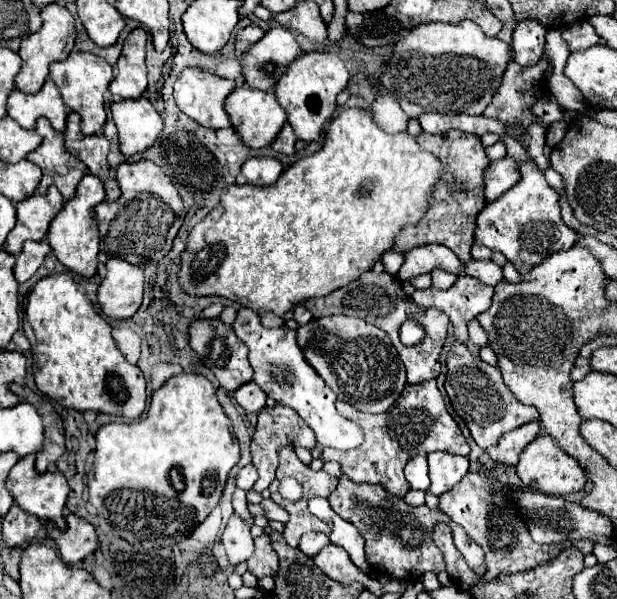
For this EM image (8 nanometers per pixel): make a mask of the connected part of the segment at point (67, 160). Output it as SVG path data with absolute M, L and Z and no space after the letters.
M38 119L36 133L42 137L42 143L26 159L36 163L44 171L44 177L38 185L38 193L44 193L46 187L56 185L64 199L72 199L76 195L78 181L84 173L88 173L88 169L84 167L84 163L80 163L80 159L68 155L68 149L64 147L64 135L54 131L48 119Z

